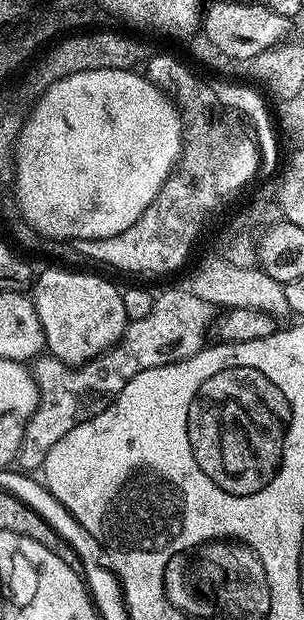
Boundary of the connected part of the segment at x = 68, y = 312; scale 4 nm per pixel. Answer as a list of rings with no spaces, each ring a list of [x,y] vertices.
[[[46,269],[37,274],[32,285],[32,300],[44,327],[44,339],[49,356],[60,359],[66,365],[83,365],[112,348],[124,335],[128,318],[124,311],[122,289],[114,286],[106,277],[94,273],[73,273],[70,269]]]

